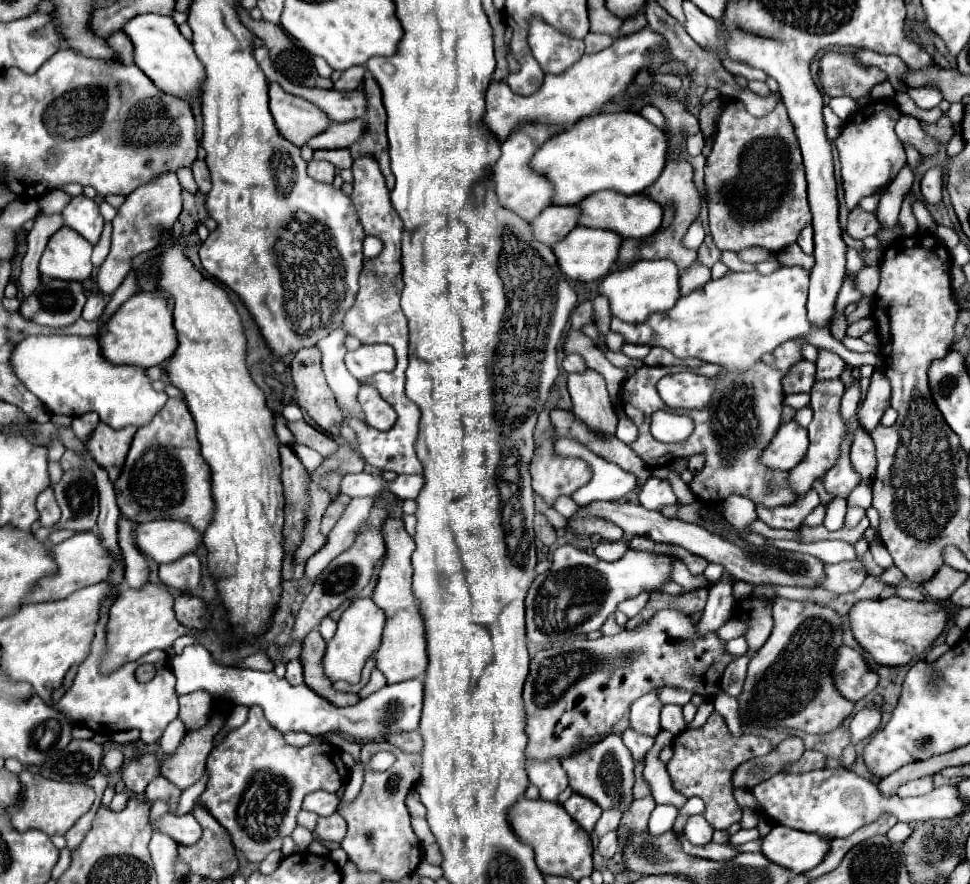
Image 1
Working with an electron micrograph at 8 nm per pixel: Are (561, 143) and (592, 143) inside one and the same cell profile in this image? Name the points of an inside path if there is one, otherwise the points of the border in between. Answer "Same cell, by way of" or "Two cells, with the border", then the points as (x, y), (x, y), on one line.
Same cell, by way of (576, 146)

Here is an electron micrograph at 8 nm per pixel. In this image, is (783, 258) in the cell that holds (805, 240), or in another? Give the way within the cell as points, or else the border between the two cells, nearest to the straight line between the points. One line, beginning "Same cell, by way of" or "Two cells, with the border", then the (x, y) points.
Two cells, with the border (797, 242), (800, 245), (800, 248), (802, 248), (802, 250), (806, 254), (813, 255)

